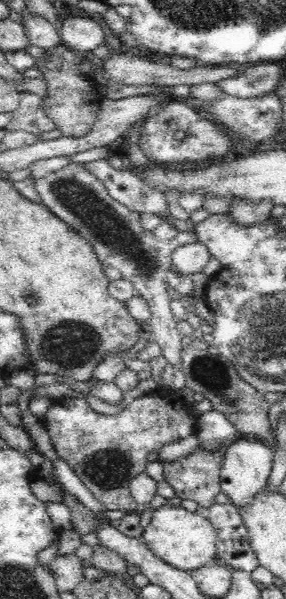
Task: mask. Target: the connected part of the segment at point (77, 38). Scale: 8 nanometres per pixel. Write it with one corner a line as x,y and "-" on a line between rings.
90,17
65,18
59,32
65,47
83,54
92,52
105,42
103,28

